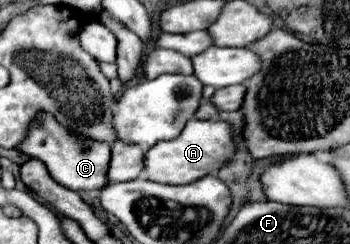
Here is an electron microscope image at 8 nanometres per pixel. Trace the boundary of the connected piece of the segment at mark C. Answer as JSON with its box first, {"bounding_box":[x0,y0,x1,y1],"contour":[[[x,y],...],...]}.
{"bounding_box":[19,114,111,190],"contour":[[[49,114],[39,116],[41,124],[33,124],[27,140],[19,146],[21,152],[25,152],[29,158],[37,158],[43,164],[47,164],[49,174],[63,186],[71,190],[101,190],[109,184],[107,168],[111,160],[111,146],[101,144],[89,138],[79,138],[75,134],[69,134],[63,126],[57,126],[57,120]]]}

